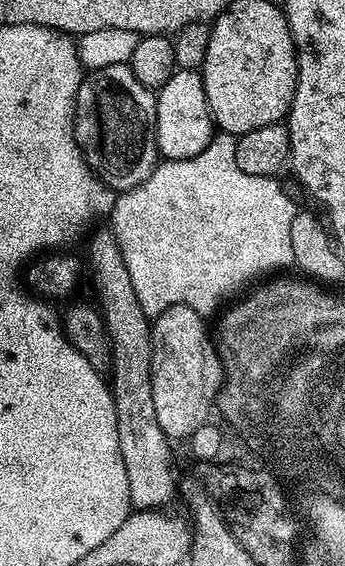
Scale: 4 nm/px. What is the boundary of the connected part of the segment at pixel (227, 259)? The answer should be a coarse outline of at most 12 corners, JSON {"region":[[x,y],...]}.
{"region":[[212,134],[109,216],[148,317],[294,264],[297,204]]}

